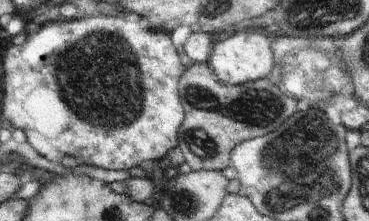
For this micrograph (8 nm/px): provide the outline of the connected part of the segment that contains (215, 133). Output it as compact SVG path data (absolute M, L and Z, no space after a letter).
M194 62L180 76L178 93L186 113L179 131L179 146L192 170L222 171L231 166L232 151L240 143L270 134L294 115L298 99L284 95L278 85L259 79L240 85L220 83L208 63Z

